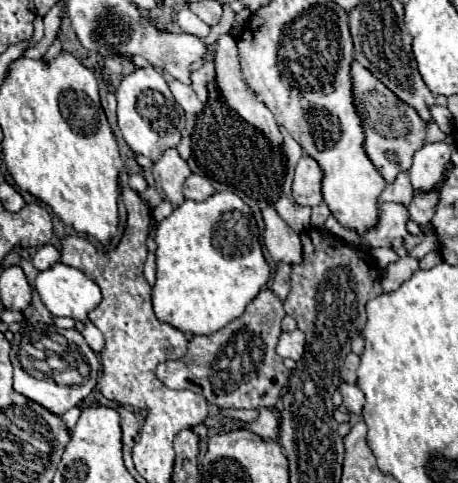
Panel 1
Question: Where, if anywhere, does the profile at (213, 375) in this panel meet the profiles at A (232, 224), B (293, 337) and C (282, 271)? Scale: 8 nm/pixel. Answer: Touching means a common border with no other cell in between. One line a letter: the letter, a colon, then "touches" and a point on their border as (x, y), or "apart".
A: touches (233, 319)
B: touches (276, 346)
C: touches (274, 294)

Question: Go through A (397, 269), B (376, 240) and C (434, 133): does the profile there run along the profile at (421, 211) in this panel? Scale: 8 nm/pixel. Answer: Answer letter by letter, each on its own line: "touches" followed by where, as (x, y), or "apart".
A: apart
B: touches (407, 212)
C: apart

